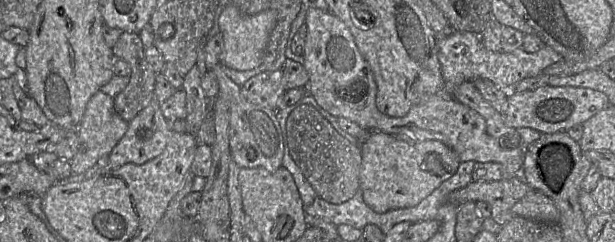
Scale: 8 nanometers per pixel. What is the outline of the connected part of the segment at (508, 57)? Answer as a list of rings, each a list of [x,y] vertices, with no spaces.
[[[451,31],[439,40],[438,60],[446,84],[445,93],[452,96],[459,84],[477,79],[486,79],[503,90],[512,90],[516,84],[526,78],[537,77],[542,71],[563,60],[563,57],[550,46],[544,45],[538,52],[528,53],[522,48],[513,52],[492,52],[484,47],[481,37],[474,33]]]

